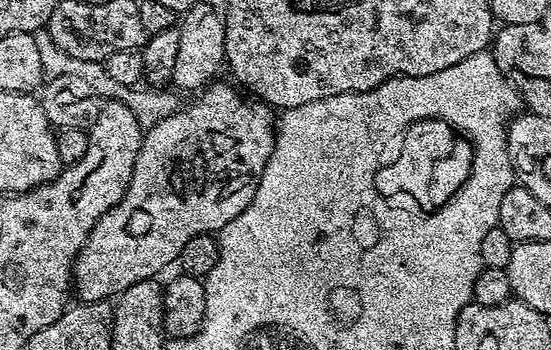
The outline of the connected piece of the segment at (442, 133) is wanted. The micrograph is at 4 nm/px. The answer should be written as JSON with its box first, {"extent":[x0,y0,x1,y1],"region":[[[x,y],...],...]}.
{"extent":[376,119,473,211],"region":[[[424,119],[414,123],[403,133],[399,146],[398,156],[390,164],[383,163],[376,174],[376,190],[380,190],[386,199],[392,200],[398,198],[394,196],[408,195],[421,211],[438,211],[453,199],[456,190],[470,176],[473,148],[466,137],[461,136],[457,129],[442,119]]]}

